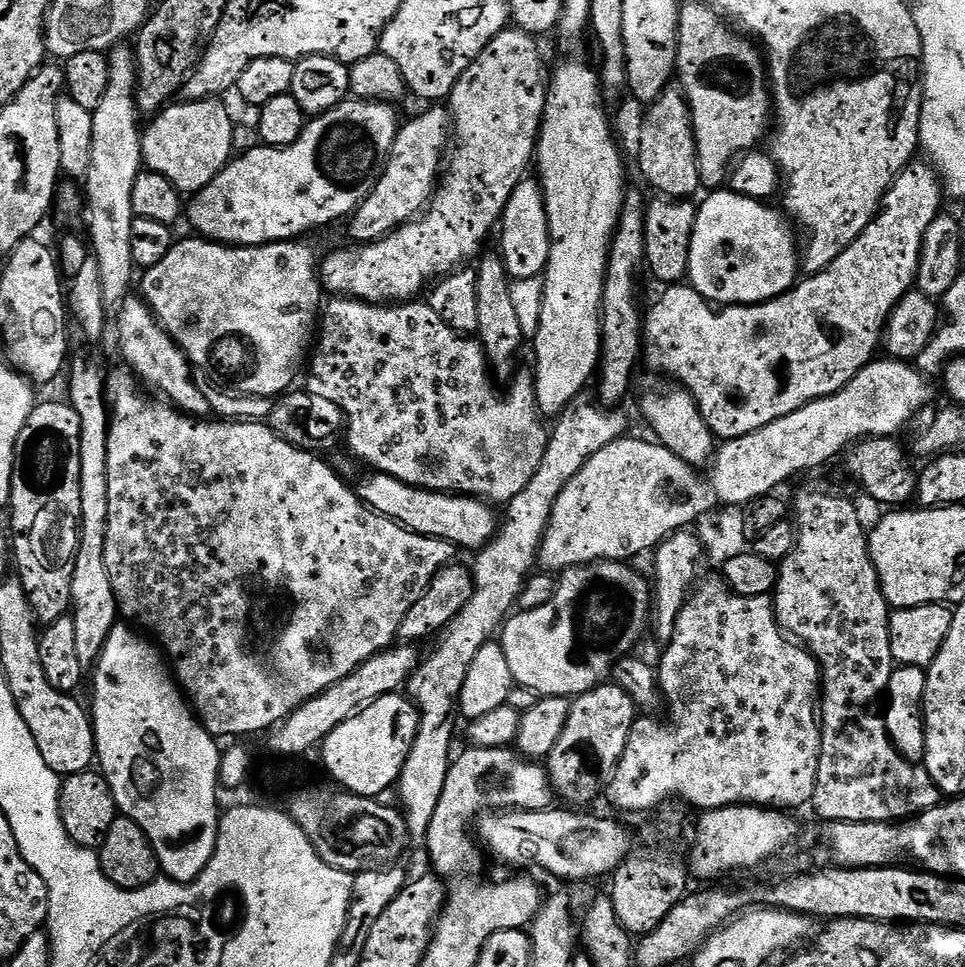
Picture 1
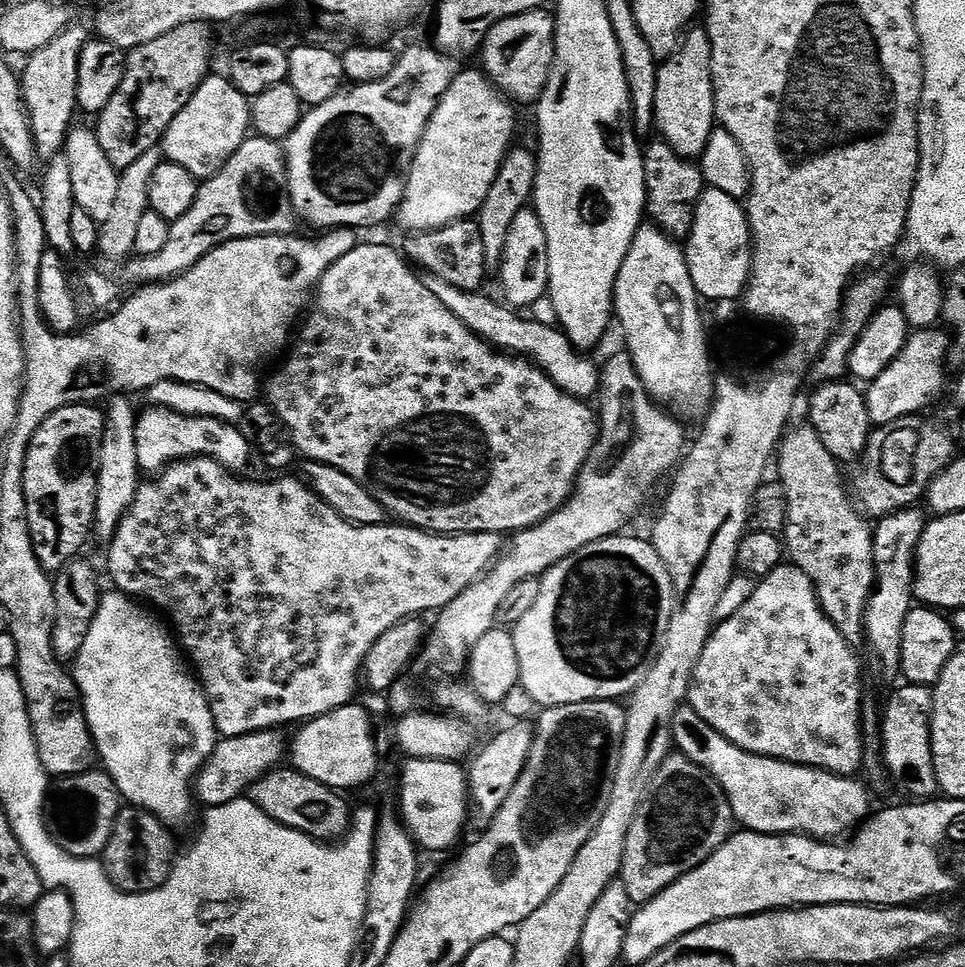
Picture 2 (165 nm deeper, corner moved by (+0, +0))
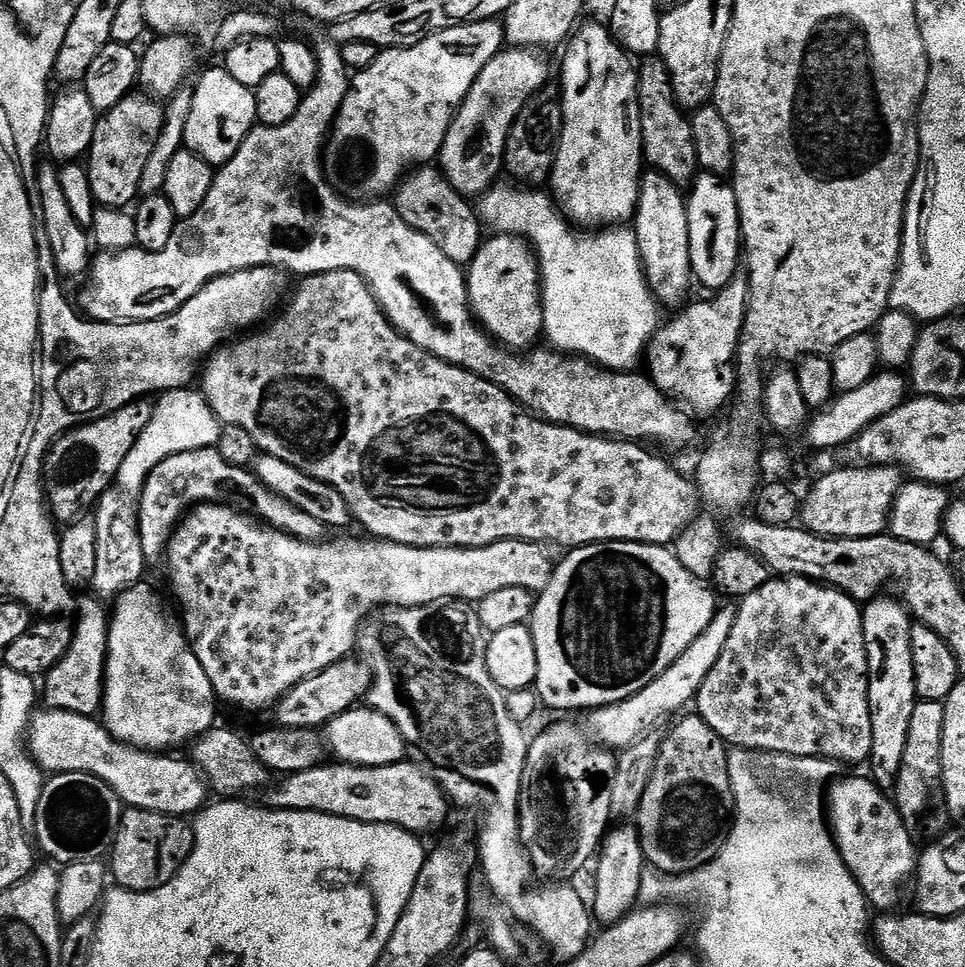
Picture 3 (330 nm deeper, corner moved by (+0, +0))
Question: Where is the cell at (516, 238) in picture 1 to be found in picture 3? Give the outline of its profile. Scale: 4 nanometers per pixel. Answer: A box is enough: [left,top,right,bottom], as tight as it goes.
[467,234,544,350]

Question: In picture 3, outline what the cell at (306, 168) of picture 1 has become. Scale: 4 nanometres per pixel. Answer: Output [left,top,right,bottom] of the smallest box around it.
[322,19,505,202]

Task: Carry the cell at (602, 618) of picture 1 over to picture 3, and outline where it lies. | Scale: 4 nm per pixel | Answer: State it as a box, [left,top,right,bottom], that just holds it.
[530,542,718,712]

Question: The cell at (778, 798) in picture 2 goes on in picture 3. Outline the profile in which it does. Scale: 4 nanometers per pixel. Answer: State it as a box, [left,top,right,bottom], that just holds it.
[828,775,918,914]

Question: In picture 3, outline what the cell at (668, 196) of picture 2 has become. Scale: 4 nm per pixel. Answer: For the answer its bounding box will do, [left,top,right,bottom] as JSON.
[636,58,700,189]

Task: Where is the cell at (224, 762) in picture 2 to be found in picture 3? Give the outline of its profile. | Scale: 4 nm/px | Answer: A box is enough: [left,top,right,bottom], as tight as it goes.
[26,708,210,818]

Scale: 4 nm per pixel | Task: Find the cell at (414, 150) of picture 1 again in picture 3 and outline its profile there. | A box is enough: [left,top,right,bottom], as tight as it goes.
[439,48,549,198]

